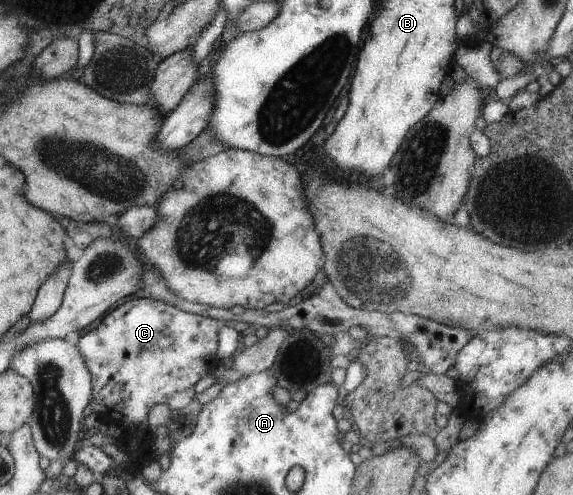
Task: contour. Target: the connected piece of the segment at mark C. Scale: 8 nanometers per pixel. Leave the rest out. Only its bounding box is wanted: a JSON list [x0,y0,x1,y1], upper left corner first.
[74,298,224,452]

